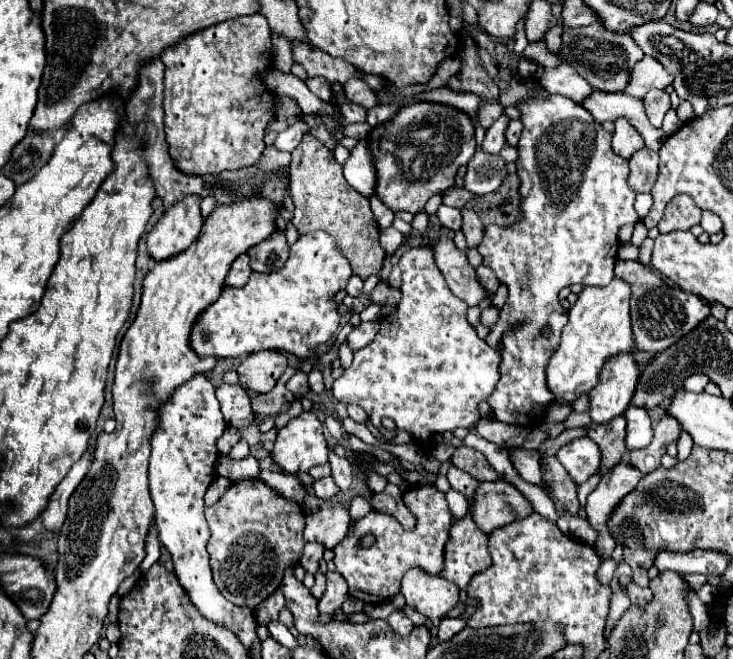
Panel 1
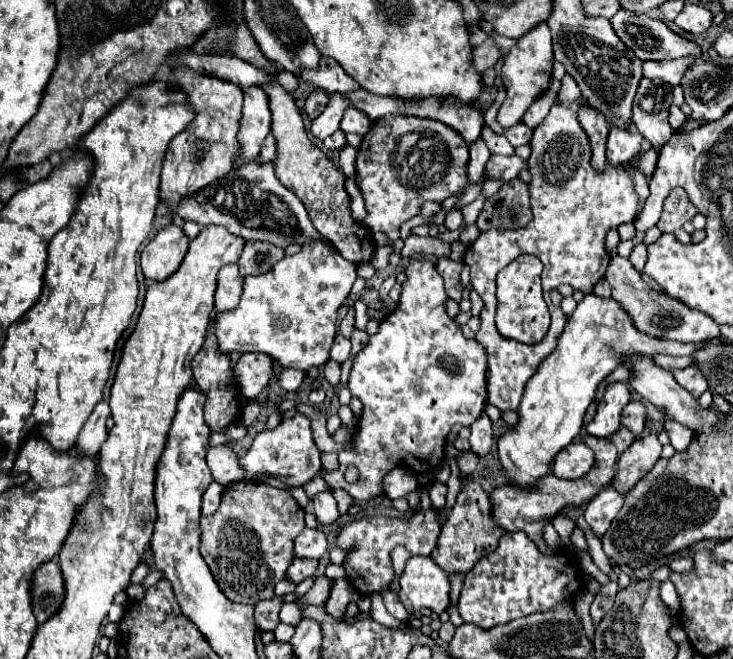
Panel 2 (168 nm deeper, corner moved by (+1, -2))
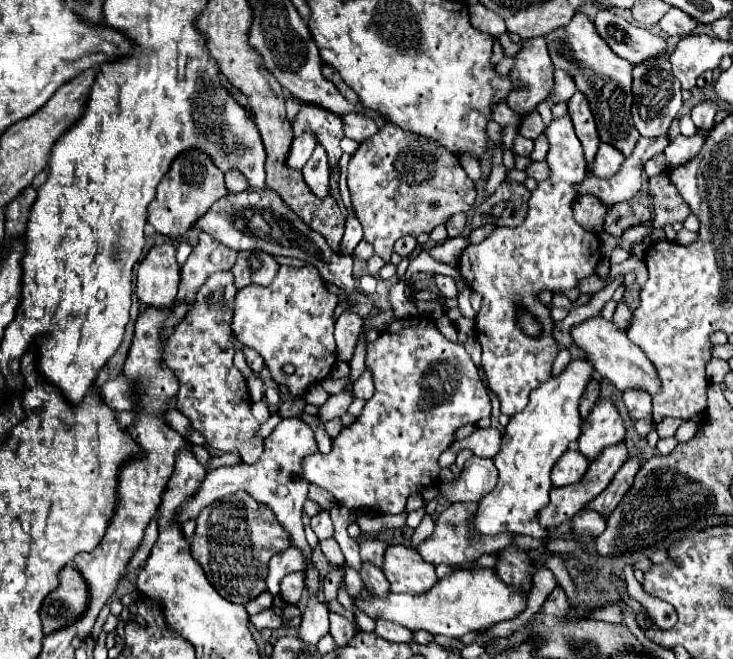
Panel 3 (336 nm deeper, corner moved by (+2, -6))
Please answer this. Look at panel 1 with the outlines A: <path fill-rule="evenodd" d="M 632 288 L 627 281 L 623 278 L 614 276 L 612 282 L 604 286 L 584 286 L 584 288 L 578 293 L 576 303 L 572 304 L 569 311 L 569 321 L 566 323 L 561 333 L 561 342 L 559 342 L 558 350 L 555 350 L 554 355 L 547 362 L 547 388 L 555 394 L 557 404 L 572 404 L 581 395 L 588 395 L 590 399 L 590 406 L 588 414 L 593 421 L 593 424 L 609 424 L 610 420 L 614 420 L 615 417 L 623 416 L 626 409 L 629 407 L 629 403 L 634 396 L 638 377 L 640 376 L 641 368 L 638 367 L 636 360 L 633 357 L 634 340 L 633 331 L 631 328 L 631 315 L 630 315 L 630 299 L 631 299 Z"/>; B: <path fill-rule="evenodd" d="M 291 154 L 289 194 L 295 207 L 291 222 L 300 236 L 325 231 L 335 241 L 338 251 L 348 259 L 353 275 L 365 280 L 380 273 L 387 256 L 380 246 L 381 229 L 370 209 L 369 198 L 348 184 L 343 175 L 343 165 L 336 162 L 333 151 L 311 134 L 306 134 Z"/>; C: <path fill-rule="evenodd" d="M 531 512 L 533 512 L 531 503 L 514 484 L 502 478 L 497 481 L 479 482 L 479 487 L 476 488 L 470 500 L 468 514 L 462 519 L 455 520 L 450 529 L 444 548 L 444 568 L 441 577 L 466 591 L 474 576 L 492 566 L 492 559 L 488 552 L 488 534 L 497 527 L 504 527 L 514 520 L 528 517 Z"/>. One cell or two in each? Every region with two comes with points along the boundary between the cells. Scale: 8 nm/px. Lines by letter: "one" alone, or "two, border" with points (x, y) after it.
A: two, border (632, 350), (611, 355), (602, 364), (600, 373), (597, 376), (597, 383), (584, 393)
B: one
C: two, border (470, 509), (473, 522), (487, 534)

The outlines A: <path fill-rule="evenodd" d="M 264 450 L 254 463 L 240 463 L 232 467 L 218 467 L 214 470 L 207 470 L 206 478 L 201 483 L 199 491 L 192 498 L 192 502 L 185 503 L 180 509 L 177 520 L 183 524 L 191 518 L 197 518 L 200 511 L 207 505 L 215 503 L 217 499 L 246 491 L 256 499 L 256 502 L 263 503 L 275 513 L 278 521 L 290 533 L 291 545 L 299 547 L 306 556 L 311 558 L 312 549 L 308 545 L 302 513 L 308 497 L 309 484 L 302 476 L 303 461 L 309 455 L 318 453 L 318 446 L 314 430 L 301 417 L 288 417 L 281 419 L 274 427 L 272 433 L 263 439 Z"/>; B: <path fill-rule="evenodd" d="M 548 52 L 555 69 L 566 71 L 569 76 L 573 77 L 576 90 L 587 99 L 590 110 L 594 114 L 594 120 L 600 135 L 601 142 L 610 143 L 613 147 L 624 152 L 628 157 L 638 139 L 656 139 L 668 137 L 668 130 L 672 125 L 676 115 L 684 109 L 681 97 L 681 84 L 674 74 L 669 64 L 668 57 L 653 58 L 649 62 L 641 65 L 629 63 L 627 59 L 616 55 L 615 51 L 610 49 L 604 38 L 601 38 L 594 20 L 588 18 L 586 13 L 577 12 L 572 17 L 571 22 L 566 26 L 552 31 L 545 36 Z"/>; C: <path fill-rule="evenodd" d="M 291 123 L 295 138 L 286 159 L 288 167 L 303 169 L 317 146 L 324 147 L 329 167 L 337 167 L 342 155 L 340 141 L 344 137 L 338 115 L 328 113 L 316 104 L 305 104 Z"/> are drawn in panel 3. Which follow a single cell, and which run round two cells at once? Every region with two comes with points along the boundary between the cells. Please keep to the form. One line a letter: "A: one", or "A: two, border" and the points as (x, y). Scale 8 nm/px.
A: one
B: two, border (635, 65), (632, 69), (630, 115), (641, 137)
C: two, border (295, 136), (310, 130), (315, 135), (319, 145)

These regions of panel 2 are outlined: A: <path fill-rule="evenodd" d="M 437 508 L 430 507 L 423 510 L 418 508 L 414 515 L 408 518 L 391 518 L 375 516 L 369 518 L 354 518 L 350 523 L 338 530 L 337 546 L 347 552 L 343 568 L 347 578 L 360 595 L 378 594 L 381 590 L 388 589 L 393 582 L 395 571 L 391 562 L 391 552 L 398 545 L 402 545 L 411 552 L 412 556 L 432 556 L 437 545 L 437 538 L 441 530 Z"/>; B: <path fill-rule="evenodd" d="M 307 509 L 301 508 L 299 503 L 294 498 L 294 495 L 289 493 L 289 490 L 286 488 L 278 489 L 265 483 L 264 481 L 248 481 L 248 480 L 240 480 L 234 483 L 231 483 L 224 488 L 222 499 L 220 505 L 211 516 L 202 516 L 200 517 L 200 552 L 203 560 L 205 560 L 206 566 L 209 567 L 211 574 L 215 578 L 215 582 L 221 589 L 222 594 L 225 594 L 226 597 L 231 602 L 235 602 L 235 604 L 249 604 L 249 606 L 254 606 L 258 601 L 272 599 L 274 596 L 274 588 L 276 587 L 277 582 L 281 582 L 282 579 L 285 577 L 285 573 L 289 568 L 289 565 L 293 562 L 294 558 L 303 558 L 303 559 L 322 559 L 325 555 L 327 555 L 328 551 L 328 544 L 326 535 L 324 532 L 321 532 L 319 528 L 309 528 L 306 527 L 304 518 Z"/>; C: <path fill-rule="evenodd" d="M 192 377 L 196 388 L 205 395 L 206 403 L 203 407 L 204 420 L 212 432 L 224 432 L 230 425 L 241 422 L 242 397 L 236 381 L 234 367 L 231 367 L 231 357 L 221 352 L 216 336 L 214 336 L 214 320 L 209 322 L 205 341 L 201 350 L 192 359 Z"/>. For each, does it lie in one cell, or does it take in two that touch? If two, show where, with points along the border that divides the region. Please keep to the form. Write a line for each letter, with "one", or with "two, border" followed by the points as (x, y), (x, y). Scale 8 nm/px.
A: one
B: two, border (305, 526), (293, 541), (292, 555), (294, 557)
C: one

